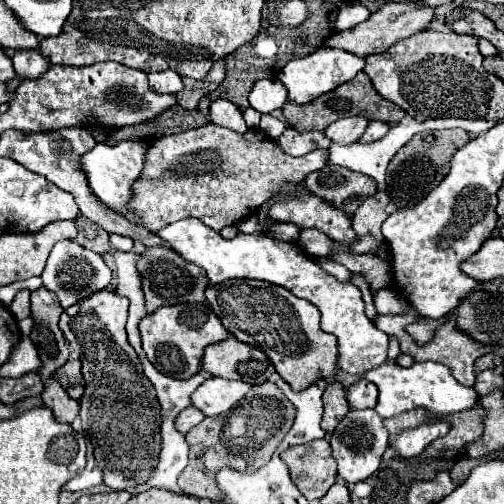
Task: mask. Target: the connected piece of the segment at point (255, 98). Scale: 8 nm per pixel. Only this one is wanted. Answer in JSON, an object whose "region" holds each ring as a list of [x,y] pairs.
{"region":[[[278,78],[258,80],[248,96],[250,106],[258,112],[272,112],[276,108],[282,108],[286,104],[286,86],[278,82]]]}

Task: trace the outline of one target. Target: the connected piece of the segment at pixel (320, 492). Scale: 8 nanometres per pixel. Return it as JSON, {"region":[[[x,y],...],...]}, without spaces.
{"region":[[[314,440],[288,448],[282,454],[282,460],[290,468],[290,478],[306,500],[322,498],[336,482],[336,462],[328,440]]]}

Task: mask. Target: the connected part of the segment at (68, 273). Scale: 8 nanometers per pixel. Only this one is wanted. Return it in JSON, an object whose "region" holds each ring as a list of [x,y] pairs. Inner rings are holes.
{"region":[[[62,240],[62,242],[58,242],[52,248],[52,252],[48,256],[48,262],[46,262],[46,268],[42,272],[44,286],[48,290],[56,292],[62,308],[68,308],[74,302],[84,300],[88,294],[106,288],[110,284],[110,278],[112,278],[112,272],[106,266],[104,258],[100,254],[80,246],[76,240]]]}

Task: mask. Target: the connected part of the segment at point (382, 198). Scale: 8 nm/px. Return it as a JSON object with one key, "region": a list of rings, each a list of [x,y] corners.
{"region":[[[376,192],[374,196],[366,198],[362,206],[352,216],[352,228],[356,232],[356,240],[352,244],[346,244],[348,250],[354,254],[378,254],[380,246],[384,242],[382,238],[382,222],[386,220],[386,206],[390,198],[386,192]]]}

